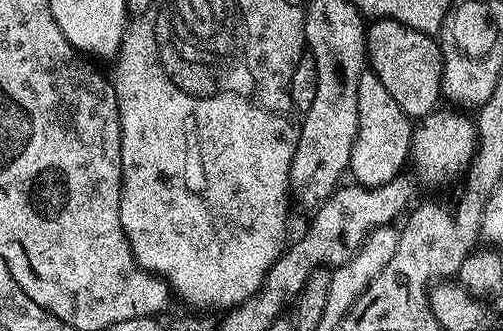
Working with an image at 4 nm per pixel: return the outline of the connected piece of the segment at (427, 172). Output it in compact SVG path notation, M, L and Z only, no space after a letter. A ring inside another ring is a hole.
M437 107L418 118L411 130L410 168L415 168L417 176L432 177L435 181L447 181L458 173L466 174L479 143L476 122L472 118L470 121L466 112L456 111L451 107L443 108Z

